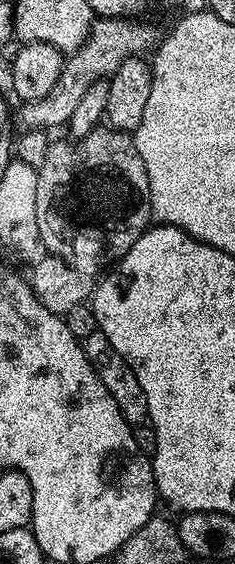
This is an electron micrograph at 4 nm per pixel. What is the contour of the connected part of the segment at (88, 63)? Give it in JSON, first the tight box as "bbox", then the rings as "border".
{"bbox":[21,17,158,129],"border":[[[132,17],[97,18],[92,24],[92,33],[88,40],[65,58],[64,67],[60,70],[54,89],[50,89],[50,93],[46,93],[46,97],[42,97],[37,103],[24,103],[21,106],[21,128],[49,129],[48,127],[60,126],[63,128],[90,85],[99,79],[111,77],[118,69],[118,65],[122,65],[122,61],[151,52],[157,46],[158,34],[156,35],[150,24],[140,22],[144,21],[137,21]]]}

